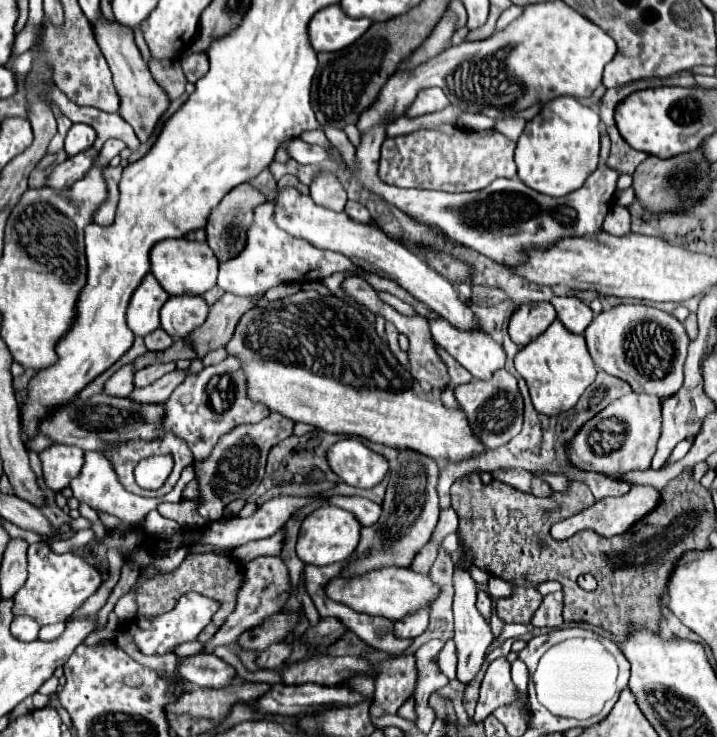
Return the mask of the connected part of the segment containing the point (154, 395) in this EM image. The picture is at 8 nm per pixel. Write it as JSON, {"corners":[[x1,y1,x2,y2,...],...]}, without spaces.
{"corners":[[176,369,168,375,164,375,162,379,154,381,152,385,144,387,144,389,134,389,128,399,134,403,142,403,142,405,162,405,170,393,184,381,184,371]]}

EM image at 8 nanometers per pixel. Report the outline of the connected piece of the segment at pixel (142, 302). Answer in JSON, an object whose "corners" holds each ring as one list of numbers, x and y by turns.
{"corners":[[148,273,138,289,134,291,128,307,128,327,134,331,134,335,148,335,150,331,160,327,158,311,166,303,170,295,162,289,162,285,154,279,152,273]]}

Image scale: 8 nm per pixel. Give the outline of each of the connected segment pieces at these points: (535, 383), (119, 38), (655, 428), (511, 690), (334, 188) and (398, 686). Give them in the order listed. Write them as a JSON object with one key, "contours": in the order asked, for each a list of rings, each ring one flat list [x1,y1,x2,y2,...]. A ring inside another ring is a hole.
{"contours":[[[556,319,534,343,514,357,516,371,526,379,534,407,544,415,558,415,574,407,586,387,596,379,596,365,586,349,584,335,574,335]],[[100,15,98,27,94,27,94,35,96,35,96,41,98,41,108,65,110,65,110,71,114,77,114,87,120,95,120,111,118,113,122,115,122,119,126,119,126,123,130,123,136,137,140,141,146,141,152,135,162,113,168,109,170,99,168,99,166,91,152,79,148,65,144,63,140,49,134,41,134,31,130,27,120,25,116,21,110,23,104,15]],[[638,393,624,395,580,427,580,431,566,445,566,455,576,467,594,473,618,475,630,469,648,469,660,437,660,423,662,417,658,397]],[[496,659,488,665,488,671,482,679,480,687,480,701,476,705,474,721,484,721,488,715,496,711,496,707,510,705,518,701,518,689,510,679,510,663,504,659]],[[320,173,310,185,310,197,316,205,322,205,330,211,344,211,346,191,332,173]],[[396,655,388,657,378,665,376,675,376,693,370,707,372,717,396,715,400,705,412,695,412,689,418,679,416,657,414,655]]]}

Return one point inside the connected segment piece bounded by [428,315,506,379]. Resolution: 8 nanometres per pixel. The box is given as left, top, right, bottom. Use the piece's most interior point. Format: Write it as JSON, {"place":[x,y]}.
{"place":[477,351]}

